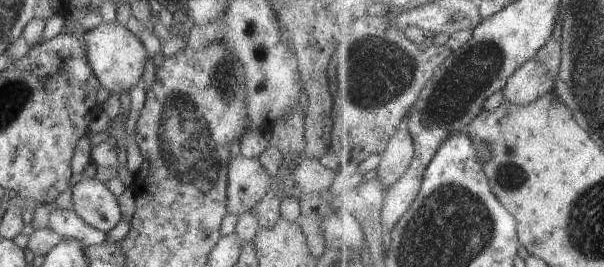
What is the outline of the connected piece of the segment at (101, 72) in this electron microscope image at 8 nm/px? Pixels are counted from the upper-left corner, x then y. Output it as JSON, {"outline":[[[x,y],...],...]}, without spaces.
{"outline":[[[101,22],[96,27],[82,33],[87,61],[102,87],[113,93],[129,91],[143,73],[143,65],[149,56],[141,40],[123,24]]]}

